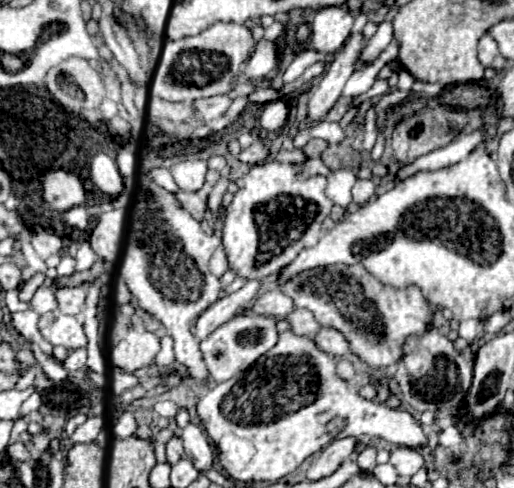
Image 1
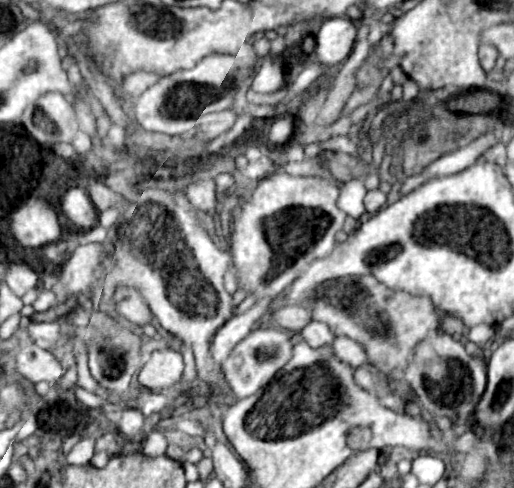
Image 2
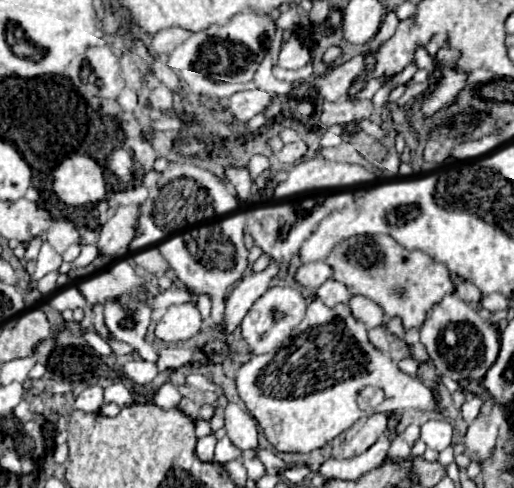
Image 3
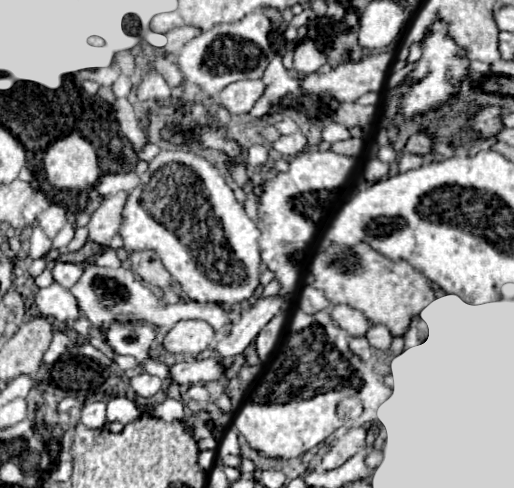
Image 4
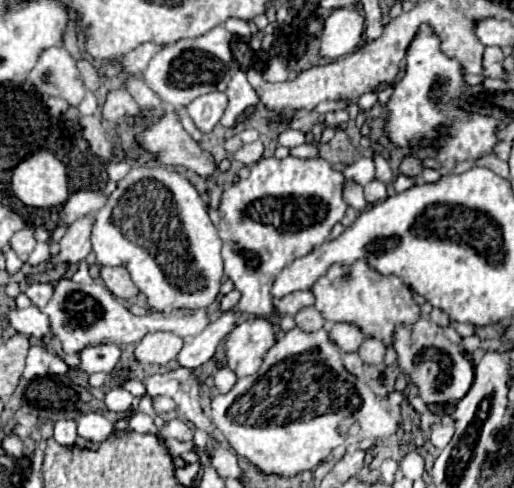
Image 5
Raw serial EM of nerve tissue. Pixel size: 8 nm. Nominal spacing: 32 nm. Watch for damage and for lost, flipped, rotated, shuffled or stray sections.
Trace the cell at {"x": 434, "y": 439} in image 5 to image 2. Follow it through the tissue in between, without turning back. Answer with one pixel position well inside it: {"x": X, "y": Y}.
{"x": 464, "y": 444}

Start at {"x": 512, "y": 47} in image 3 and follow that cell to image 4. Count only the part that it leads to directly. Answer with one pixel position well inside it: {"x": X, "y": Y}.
{"x": 508, "y": 45}

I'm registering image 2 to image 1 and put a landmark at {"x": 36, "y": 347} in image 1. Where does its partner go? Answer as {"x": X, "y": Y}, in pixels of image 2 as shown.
{"x": 18, "y": 384}

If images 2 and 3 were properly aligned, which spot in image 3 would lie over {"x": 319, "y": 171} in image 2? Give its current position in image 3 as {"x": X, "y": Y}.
{"x": 355, "y": 159}

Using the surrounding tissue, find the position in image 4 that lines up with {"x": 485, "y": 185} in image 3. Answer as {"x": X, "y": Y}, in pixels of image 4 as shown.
{"x": 471, "y": 200}

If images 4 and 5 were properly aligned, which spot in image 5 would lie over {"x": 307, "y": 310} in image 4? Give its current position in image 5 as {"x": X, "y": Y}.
{"x": 306, "y": 332}

